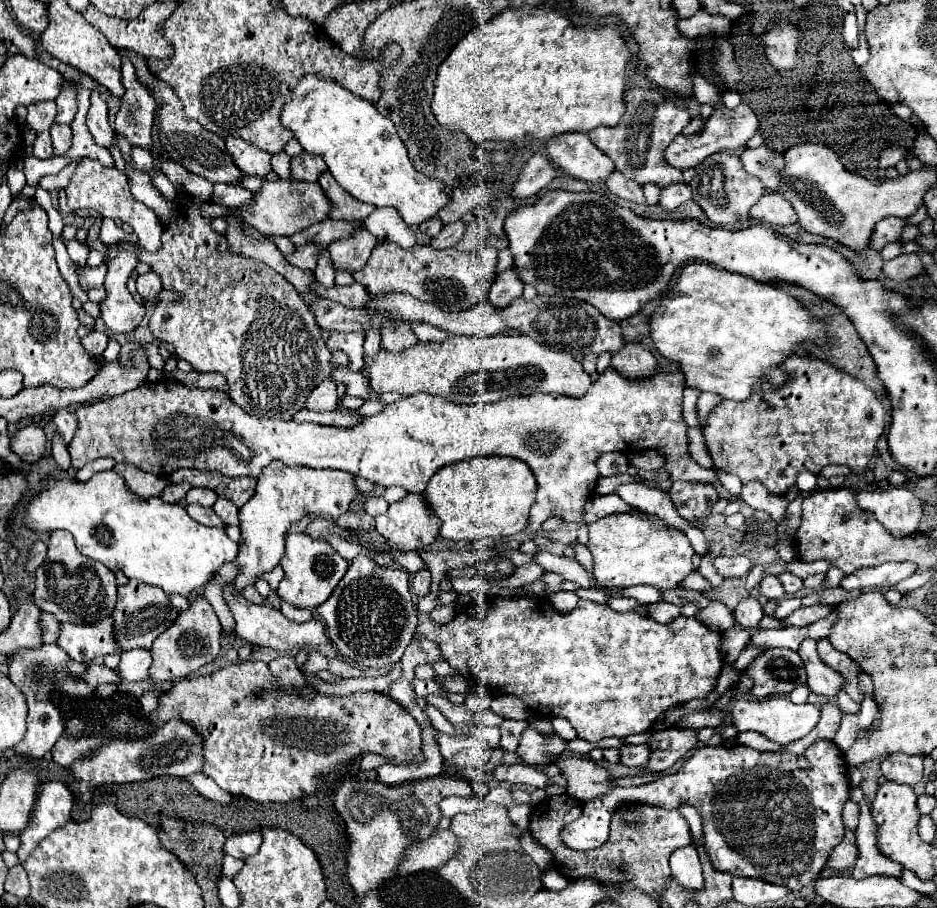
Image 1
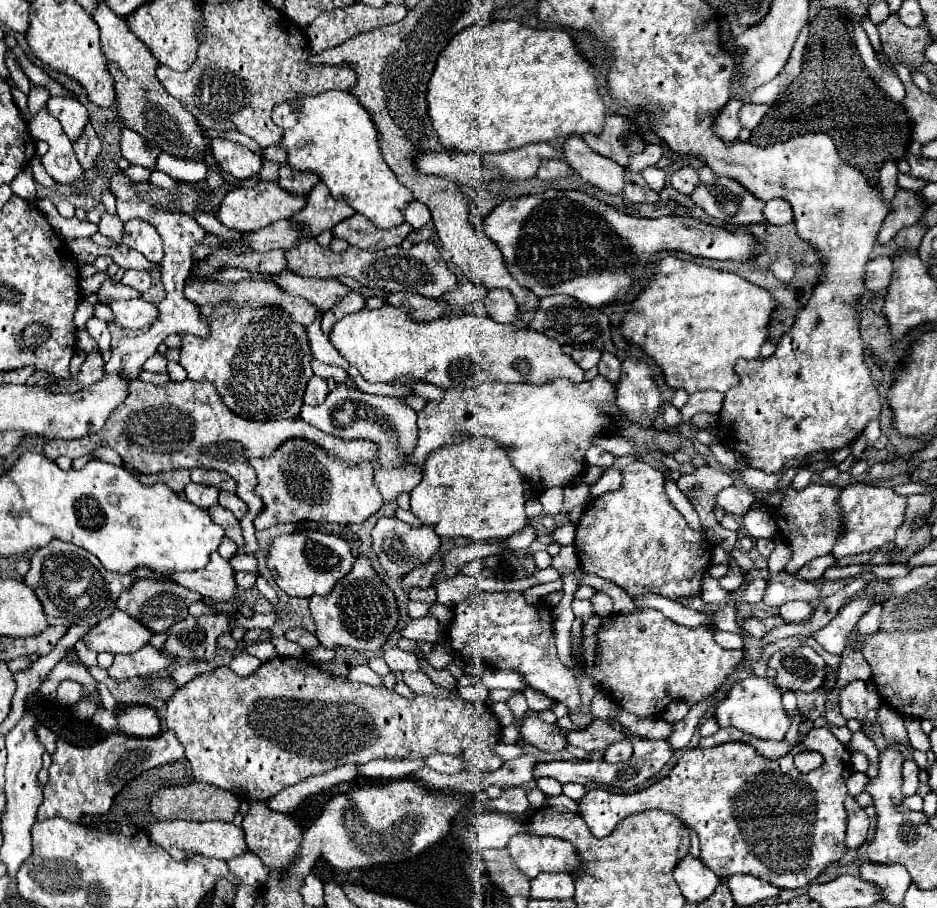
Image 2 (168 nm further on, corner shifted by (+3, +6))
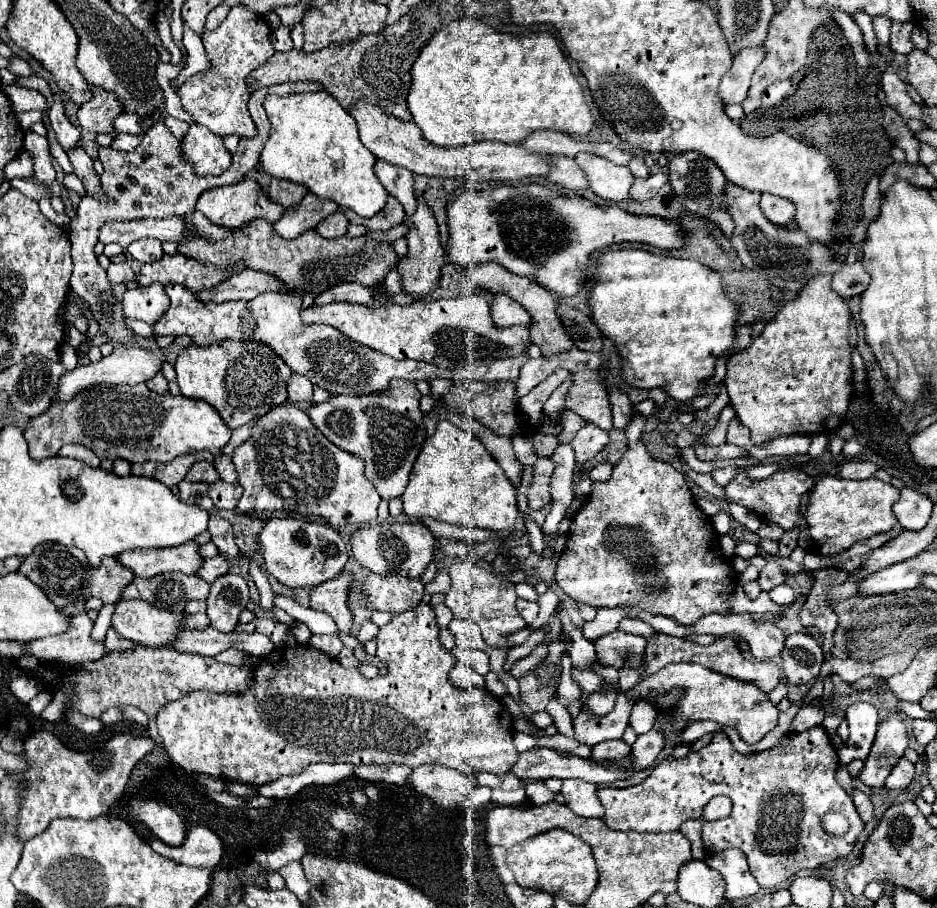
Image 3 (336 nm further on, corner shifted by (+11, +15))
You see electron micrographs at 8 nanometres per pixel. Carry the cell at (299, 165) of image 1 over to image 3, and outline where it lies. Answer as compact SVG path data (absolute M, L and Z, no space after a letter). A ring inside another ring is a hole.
M272 180L268 188L268 196L284 208L296 206L304 198L304 194L306 190L302 188L302 184L290 184L290 180Z

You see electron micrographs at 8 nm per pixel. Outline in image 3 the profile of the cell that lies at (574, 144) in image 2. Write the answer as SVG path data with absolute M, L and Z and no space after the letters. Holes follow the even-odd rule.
M580 152L574 160L590 180L590 190L596 196L612 202L622 202L624 198L628 198L634 176L626 166L618 166L602 156L588 152Z

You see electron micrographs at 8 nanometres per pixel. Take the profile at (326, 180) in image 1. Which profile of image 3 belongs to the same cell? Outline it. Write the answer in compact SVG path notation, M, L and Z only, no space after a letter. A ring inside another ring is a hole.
M308 192L302 202L294 206L294 212L284 212L284 216L274 224L274 230L282 238L294 238L306 230L312 230L318 222L322 222L336 210L338 206L334 204L334 200L318 200L318 196L310 196Z

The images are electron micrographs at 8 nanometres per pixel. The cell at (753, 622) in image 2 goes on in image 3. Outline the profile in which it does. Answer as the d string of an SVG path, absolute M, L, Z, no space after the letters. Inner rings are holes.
M710 614L702 617L694 625L684 626L672 620L672 634L668 626L668 634L683 638L689 634L716 634L716 636L726 636L726 634L738 634L744 638L744 642L750 646L750 652L754 658L770 658L778 656L786 632L778 628L772 620L766 622L756 622L750 614Z

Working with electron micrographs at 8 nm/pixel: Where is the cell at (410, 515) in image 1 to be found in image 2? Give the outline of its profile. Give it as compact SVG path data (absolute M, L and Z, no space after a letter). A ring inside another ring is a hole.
M382 517L382 519L378 519L376 527L372 529L372 553L376 555L380 567L386 571L386 575L390 575L390 577L404 577L410 571L426 565L430 561L430 557L438 551L438 547L440 547L440 537L428 525L416 529L416 527L410 527L408 523L402 523L400 519Z

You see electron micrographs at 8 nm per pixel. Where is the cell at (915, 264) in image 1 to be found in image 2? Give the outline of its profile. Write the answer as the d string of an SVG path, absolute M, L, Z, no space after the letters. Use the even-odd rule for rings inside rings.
M876 257L876 259L868 261L866 271L864 271L866 289L872 293L884 291L890 283L890 273L892 273L892 259L890 257Z

